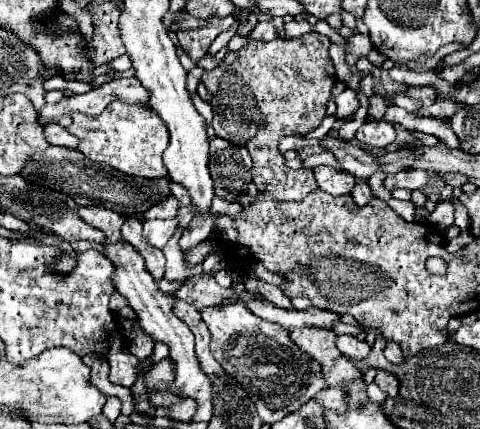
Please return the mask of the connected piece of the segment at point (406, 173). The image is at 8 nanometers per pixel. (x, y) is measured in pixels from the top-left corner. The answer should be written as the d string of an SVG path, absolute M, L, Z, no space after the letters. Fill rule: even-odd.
M399 170L397 174L389 174L385 178L385 188L407 188L407 190L419 190L429 184L429 174L425 170Z

